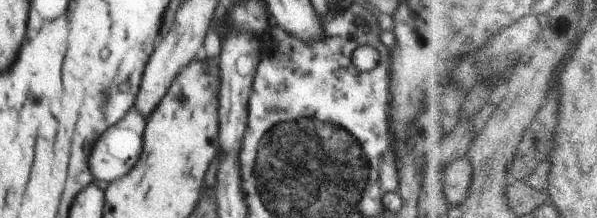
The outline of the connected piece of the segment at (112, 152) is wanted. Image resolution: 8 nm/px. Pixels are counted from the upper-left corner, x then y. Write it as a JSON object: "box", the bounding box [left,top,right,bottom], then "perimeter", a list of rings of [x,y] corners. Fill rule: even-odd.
{"box":[88,108,146,183],"perimeter":[[[132,108],[114,127],[110,127],[100,141],[96,141],[90,159],[88,159],[88,167],[94,179],[104,179],[106,183],[115,181],[124,177],[136,165],[138,157],[142,153],[143,133],[145,132],[146,120]]]}

